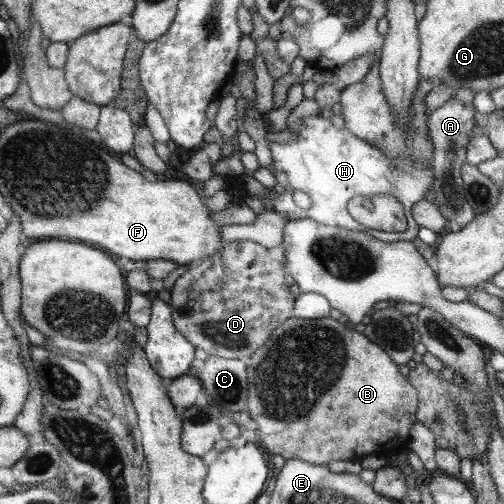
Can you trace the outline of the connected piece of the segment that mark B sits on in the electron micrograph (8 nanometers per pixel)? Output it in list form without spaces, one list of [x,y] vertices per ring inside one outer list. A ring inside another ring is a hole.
[[[288,318],[246,362],[249,400],[245,411],[257,425],[260,444],[271,454],[280,454],[285,461],[298,458],[326,465],[331,460],[360,462],[373,452],[387,450],[389,442],[400,451],[407,446],[409,429],[415,422],[415,408],[418,408],[418,394],[397,372],[391,358],[363,334],[331,318]]]

